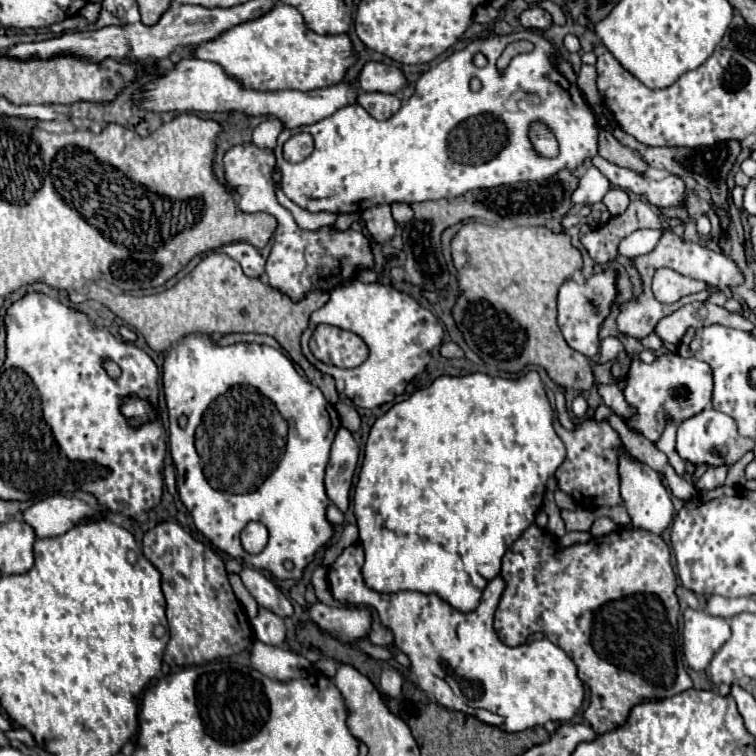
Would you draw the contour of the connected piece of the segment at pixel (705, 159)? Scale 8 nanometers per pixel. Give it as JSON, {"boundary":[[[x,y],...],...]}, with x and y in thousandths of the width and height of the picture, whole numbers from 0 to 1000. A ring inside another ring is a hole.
{"boundary":[[[812,168],[812,181],[844,200],[849,205],[849,210],[860,218],[860,221],[868,221],[868,224],[878,224],[884,229],[892,229],[892,231],[899,231],[899,234],[915,234],[921,242],[931,245],[937,253],[939,253],[939,261],[942,261],[942,271],[944,271],[944,279],[952,290],[952,300],[955,300],[955,313],[960,316],[963,313],[963,295],[966,295],[966,282],[963,282],[963,245],[960,245],[960,237],[963,237],[963,229],[966,224],[971,221],[974,216],[974,208],[979,205],[981,200],[981,192],[979,187],[958,187],[958,189],[950,189],[950,192],[942,192],[937,194],[937,200],[918,200],[918,197],[907,197],[907,194],[854,194],[849,189],[844,189],[836,179],[825,176],[820,168]]]}

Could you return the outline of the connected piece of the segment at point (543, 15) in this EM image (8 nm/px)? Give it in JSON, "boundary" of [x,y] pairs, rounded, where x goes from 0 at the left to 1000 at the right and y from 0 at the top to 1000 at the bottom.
{"boundary":[[[698,9],[690,20],[688,20],[688,30],[696,38],[712,38],[712,41],[722,41],[730,33],[730,22],[725,15],[720,15],[717,9]]]}

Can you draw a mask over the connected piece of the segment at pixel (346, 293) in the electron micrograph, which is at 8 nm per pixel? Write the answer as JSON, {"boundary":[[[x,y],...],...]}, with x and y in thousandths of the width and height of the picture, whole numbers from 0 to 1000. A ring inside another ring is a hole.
{"boundary":[[[466,369],[439,382],[434,401],[413,414],[410,430],[399,443],[399,467],[421,491],[439,496],[442,501],[455,501],[458,525],[471,538],[495,541],[521,530],[526,522],[534,520],[540,504],[563,491],[563,483],[571,472],[571,462],[585,454],[585,446],[587,435],[577,417],[553,403],[542,390],[529,388],[516,377],[484,377],[474,369]],[[423,427],[442,430],[476,443],[479,451],[487,456],[487,475],[468,488],[447,488],[442,483],[429,483],[426,478],[418,478],[418,472],[407,462],[407,451],[418,430]]]}

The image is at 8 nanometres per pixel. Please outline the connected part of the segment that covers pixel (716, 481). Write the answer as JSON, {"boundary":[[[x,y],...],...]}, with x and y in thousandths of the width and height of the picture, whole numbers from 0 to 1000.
{"boundary":[[[944,618],[939,620],[939,626],[934,623],[923,636],[921,636],[921,649],[923,652],[934,652],[934,649],[942,649],[952,642],[958,642],[958,634],[960,634],[960,618]]]}

